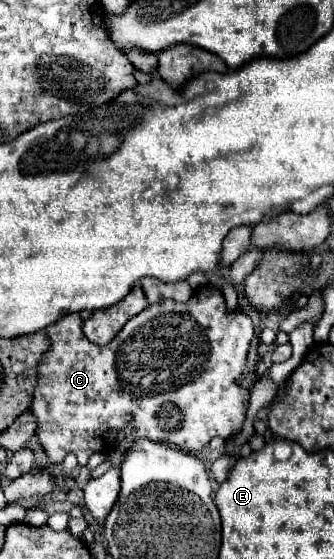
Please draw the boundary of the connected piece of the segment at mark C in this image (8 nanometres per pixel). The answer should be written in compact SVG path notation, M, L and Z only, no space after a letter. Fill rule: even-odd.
M205 286L201 290L195 290L195 294L191 296L189 302L185 304L177 304L177 302L161 302L161 304L153 304L153 306L147 306L141 314L137 314L135 318L131 318L123 330L107 344L107 346L99 346L99 344L93 344L85 334L83 334L83 320L79 314L69 314L65 318L61 318L61 322L55 322L53 326L47 326L47 340L49 340L49 350L45 352L45 356L41 358L39 366L37 366L37 384L35 384L35 394L33 394L33 404L31 404L31 412L35 414L37 418L37 438L49 458L51 464L61 464L63 458L67 454L75 454L77 460L79 460L79 466L85 466L89 456L93 452L111 452L115 446L117 446L117 440L119 440L119 432L121 428L125 426L125 418L127 414L133 414L133 420L135 420L135 436L133 440L151 440L151 442L163 442L163 444L169 444L169 446L177 446L185 452L201 452L207 442L213 438L213 436L221 436L221 438L229 438L233 432L241 430L243 422L245 422L245 402L249 400L249 390L241 388L235 380L241 378L241 374L245 372L245 364L247 364L247 350L249 350L249 342L253 338L253 324L251 324L251 318L243 312L237 310L237 314L227 314L227 308L225 308L225 298L221 296L221 292L213 286ZM167 404L175 404L181 412L183 412L183 422L181 422L181 428L167 428L163 424L157 422L157 410L161 406L167 406Z

